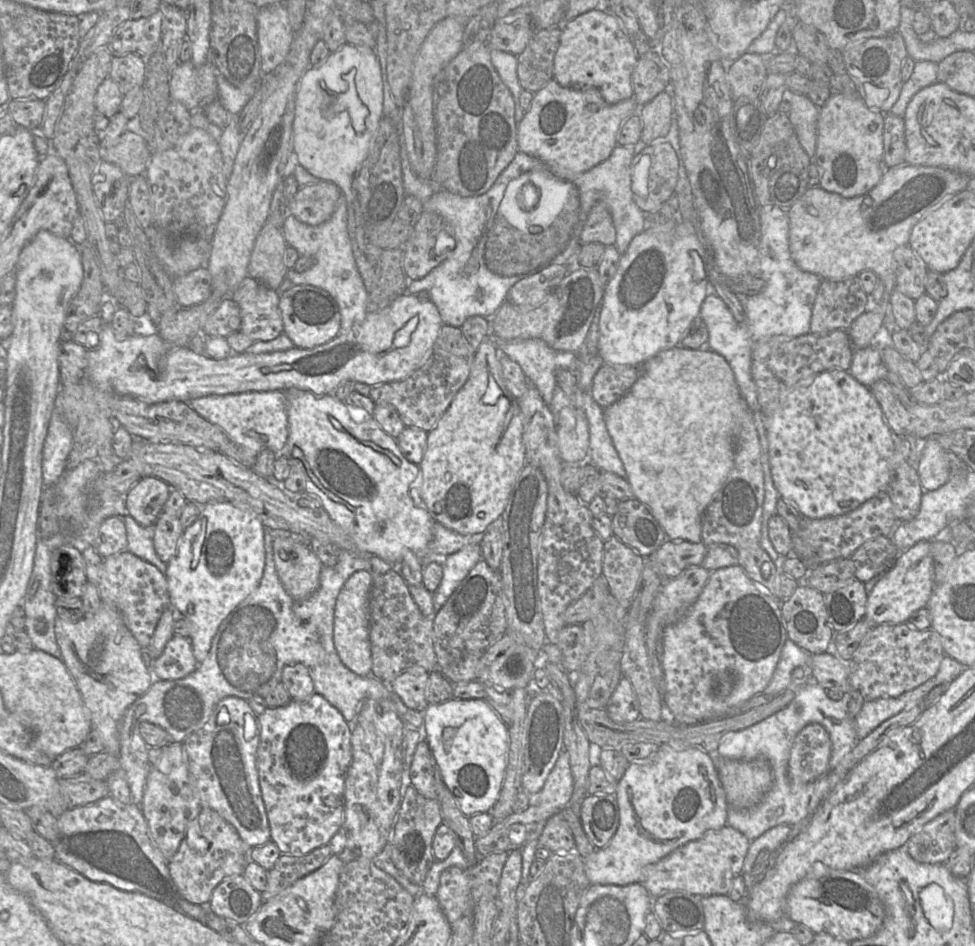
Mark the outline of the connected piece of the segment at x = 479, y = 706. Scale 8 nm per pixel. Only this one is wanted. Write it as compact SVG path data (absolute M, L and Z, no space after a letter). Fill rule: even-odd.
M449 699L437 704L429 704L423 711L423 732L437 763L442 781L453 795L459 809L467 817L490 812L496 803L504 781L508 761L508 726L491 709L484 699ZM446 728L455 728L456 735L449 747L445 747L443 733Z

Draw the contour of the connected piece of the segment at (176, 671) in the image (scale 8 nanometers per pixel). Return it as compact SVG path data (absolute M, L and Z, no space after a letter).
M175 634L155 660L151 660L144 649L143 652L146 665L158 680L171 681L185 678L199 665L190 639Z

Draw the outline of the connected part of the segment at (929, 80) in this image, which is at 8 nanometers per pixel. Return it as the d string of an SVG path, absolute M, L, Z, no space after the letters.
M915 62L911 77L903 83L899 97L888 113L903 117L913 96L921 89L937 82L937 71L938 65L934 62Z

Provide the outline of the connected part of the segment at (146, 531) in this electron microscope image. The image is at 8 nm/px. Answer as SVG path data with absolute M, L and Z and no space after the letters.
M130 515L123 518L127 532L127 550L144 561L156 566L166 575L167 564L157 555L154 548L153 527L142 527Z

